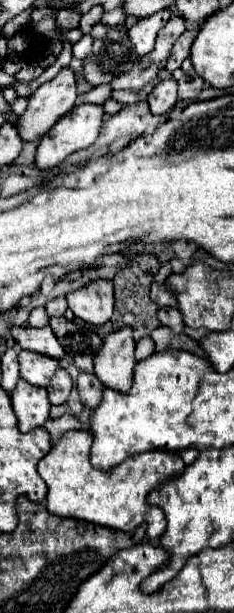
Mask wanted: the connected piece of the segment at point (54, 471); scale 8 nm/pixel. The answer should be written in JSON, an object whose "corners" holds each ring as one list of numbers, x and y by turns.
{"corners":[[86,430,66,432,58,444,52,446,46,458,38,462,38,474,48,484,46,508,56,516,78,518,100,526,110,526,116,530,132,532,142,522,148,524,148,536,160,538,166,530,164,512,158,506,148,504,148,492,164,482,166,472,182,472,184,462,178,452,150,450,130,456,120,466,110,470,98,470,90,464,92,434]]}

